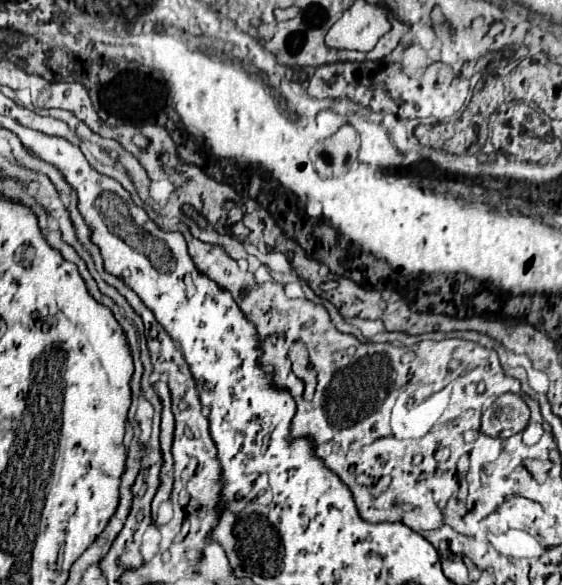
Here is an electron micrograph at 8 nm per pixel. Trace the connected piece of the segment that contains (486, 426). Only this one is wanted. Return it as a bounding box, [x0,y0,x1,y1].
[481,394,529,438]

